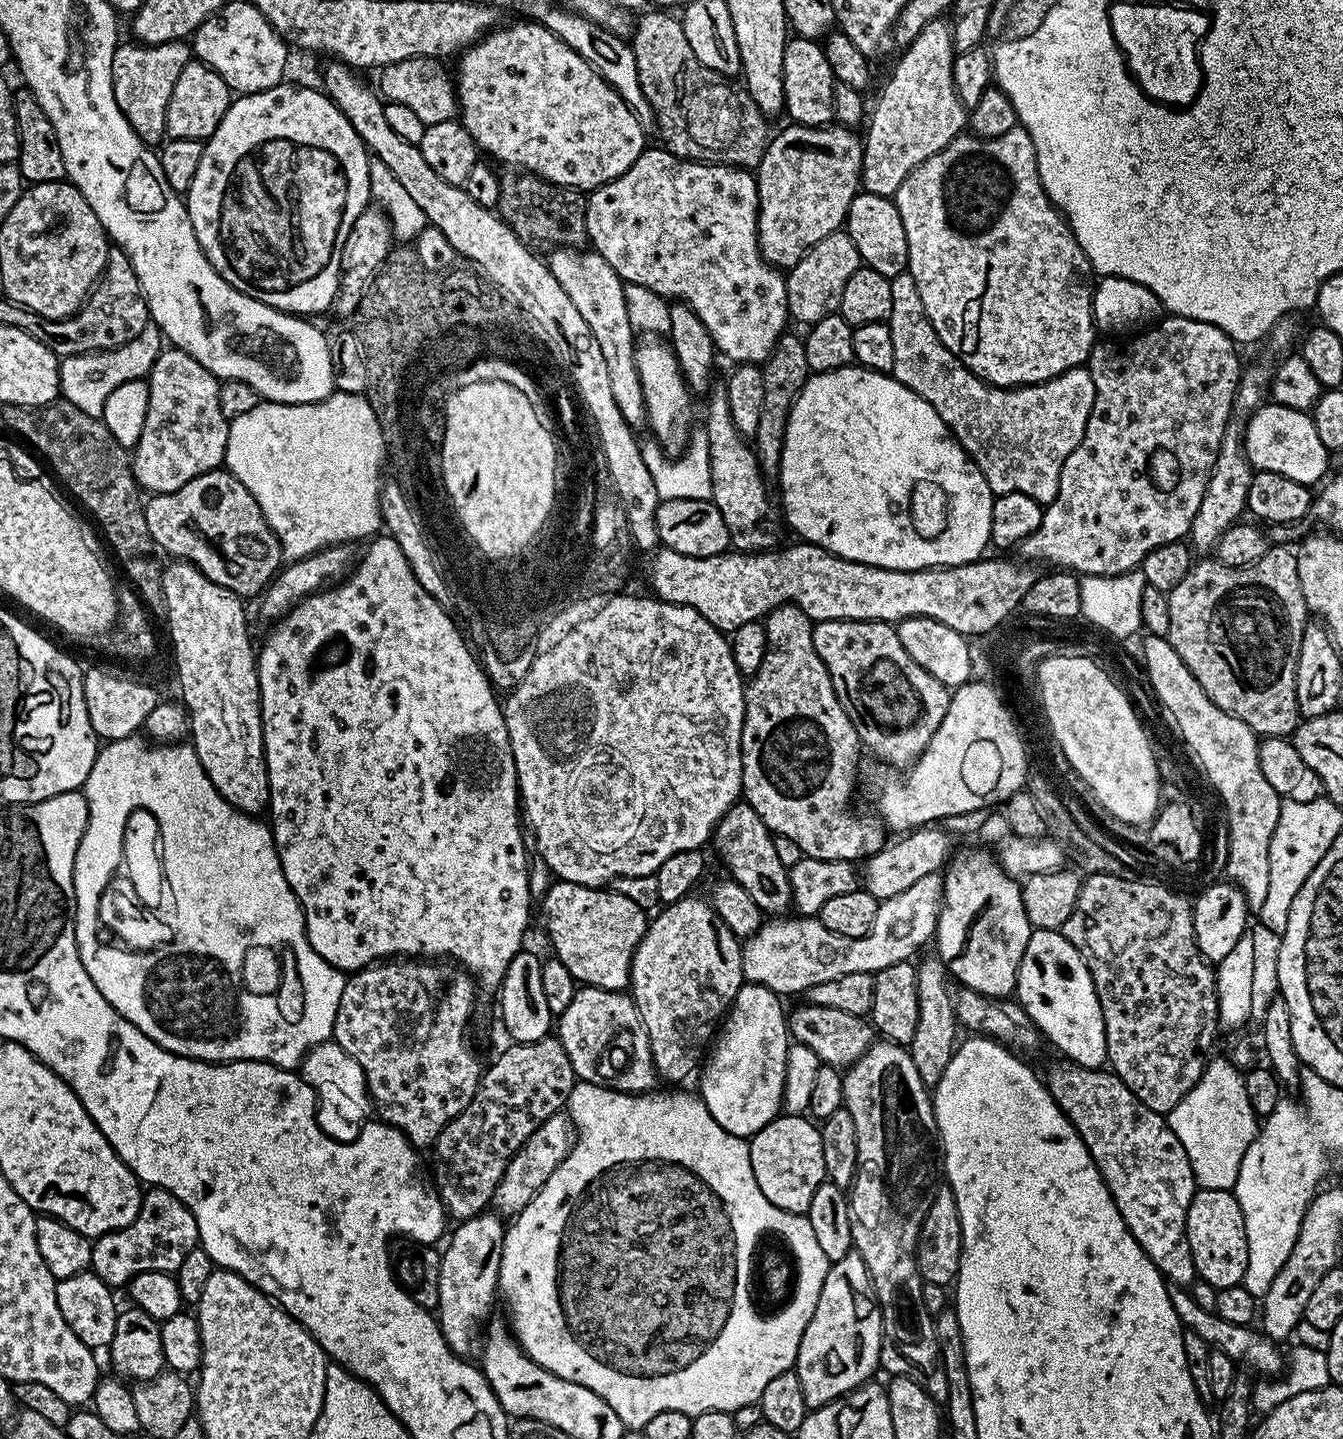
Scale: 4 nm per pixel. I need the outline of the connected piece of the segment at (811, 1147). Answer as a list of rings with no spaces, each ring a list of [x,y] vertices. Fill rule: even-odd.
[[[781,1114],[758,1130],[748,1140],[750,1166],[758,1182],[758,1190],[783,1212],[807,1213],[814,1190],[825,1183],[822,1162],[822,1138],[819,1127],[804,1114]]]

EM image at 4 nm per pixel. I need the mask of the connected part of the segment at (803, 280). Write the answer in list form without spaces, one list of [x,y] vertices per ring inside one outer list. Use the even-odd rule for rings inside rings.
[[[847,231],[826,234],[826,238],[814,245],[787,273],[789,317],[795,323],[797,320],[803,326],[811,326],[822,318],[839,313],[842,290],[846,290],[846,282],[850,282],[861,266],[860,255]]]

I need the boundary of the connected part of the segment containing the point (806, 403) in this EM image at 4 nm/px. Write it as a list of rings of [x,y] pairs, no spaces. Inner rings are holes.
[[[849,366],[833,372],[817,372],[809,375],[802,386],[794,406],[790,410],[790,418],[786,426],[786,438],[782,446],[782,462],[780,463],[780,496],[784,499],[784,516],[788,524],[797,532],[801,541],[817,544],[835,556],[844,560],[853,560],[859,564],[869,564],[875,568],[898,570],[899,572],[921,572],[924,568],[953,568],[959,564],[971,564],[985,555],[984,547],[989,547],[990,514],[994,499],[990,486],[978,470],[971,456],[956,441],[952,431],[938,418],[938,410],[930,406],[914,390],[902,386],[886,372],[871,372],[869,368]]]

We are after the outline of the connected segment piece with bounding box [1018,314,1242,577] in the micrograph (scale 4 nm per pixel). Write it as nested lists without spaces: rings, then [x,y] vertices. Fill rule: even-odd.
[[[1165,315],[1147,330],[1112,343],[1116,344],[1097,343],[1086,361],[1088,372],[1094,378],[1096,393],[1084,437],[1062,466],[1058,494],[1054,502],[1044,508],[1044,517],[1038,530],[1034,530],[1034,534],[1027,536],[1018,545],[1018,552],[1025,556],[1021,556],[1025,561],[1049,560],[1057,569],[1067,570],[1081,577],[1122,575],[1132,569],[1139,569],[1140,563],[1144,561],[1146,554],[1150,554],[1150,550],[1163,544],[1183,541],[1191,533],[1194,514],[1198,514],[1198,506],[1202,506],[1202,498],[1206,494],[1206,486],[1216,461],[1216,454],[1220,451],[1224,431],[1228,429],[1234,416],[1232,403],[1236,400],[1236,388],[1240,385],[1242,375],[1242,363],[1240,364],[1239,358],[1236,357],[1238,348],[1233,340],[1218,326],[1201,320],[1191,320],[1189,316]]]

